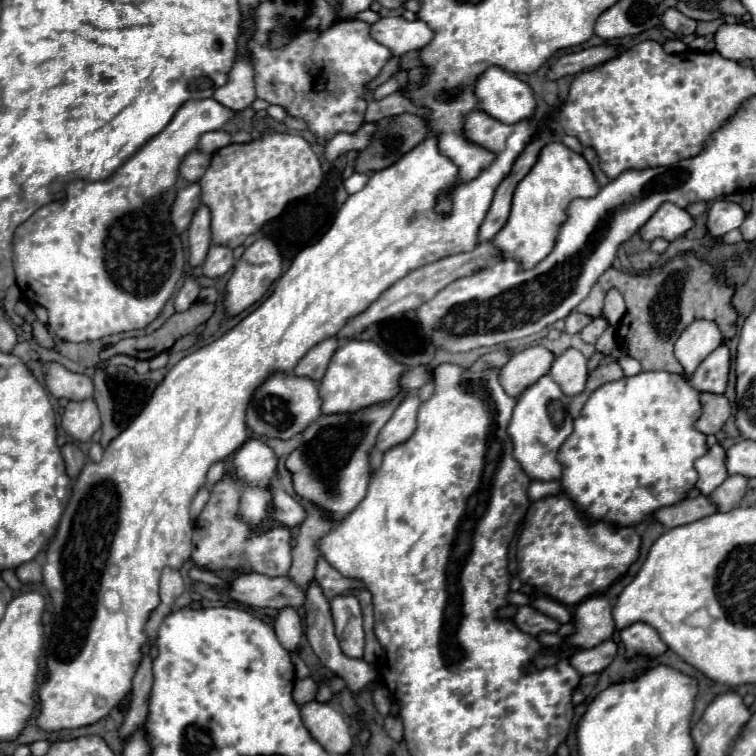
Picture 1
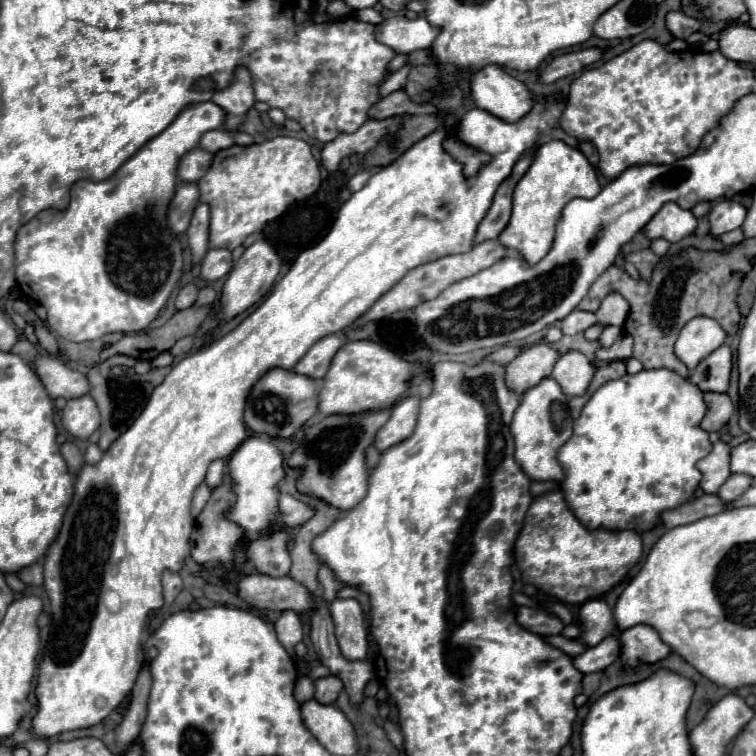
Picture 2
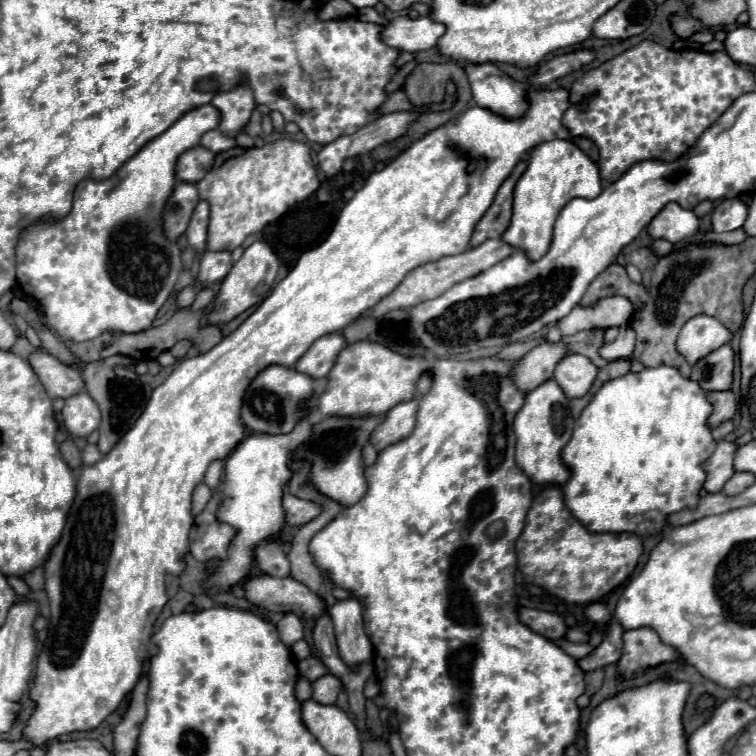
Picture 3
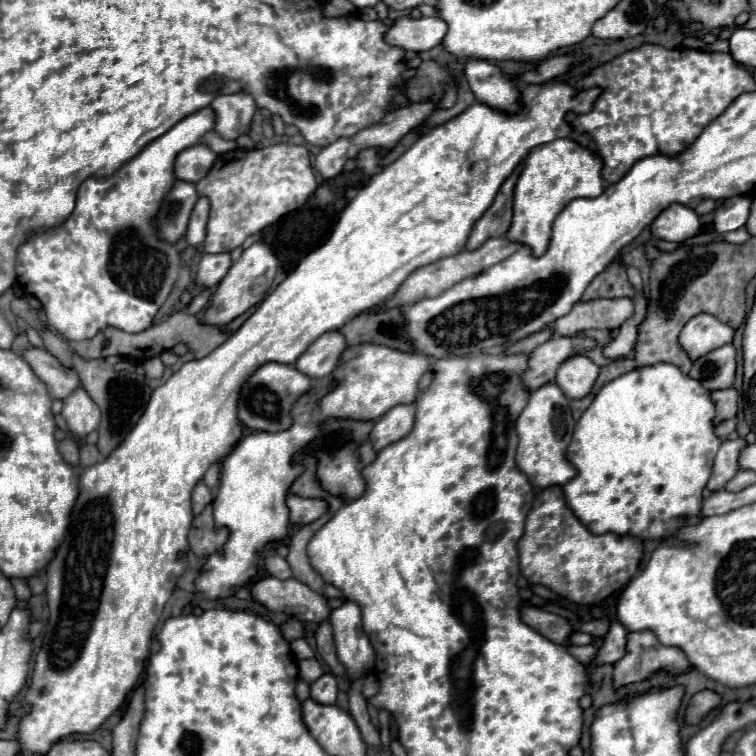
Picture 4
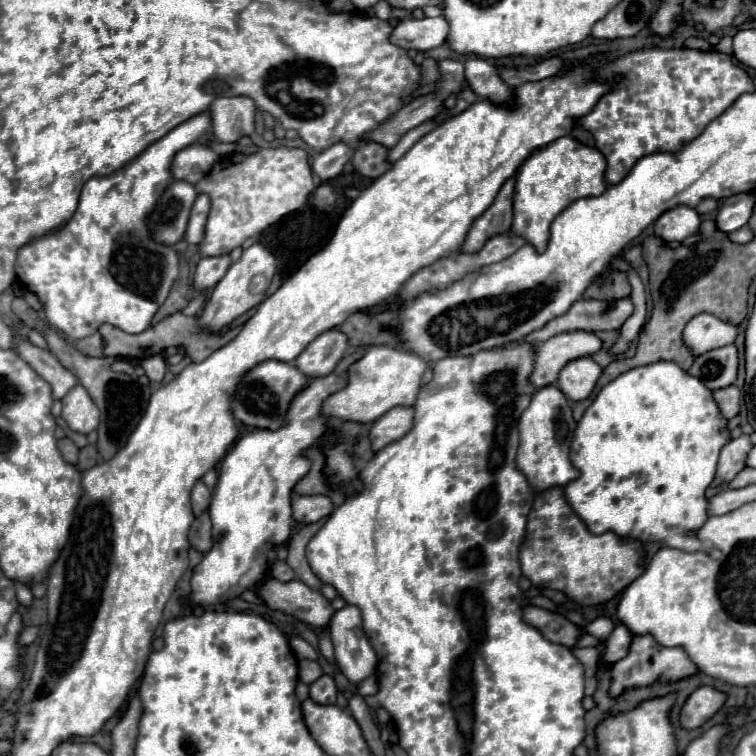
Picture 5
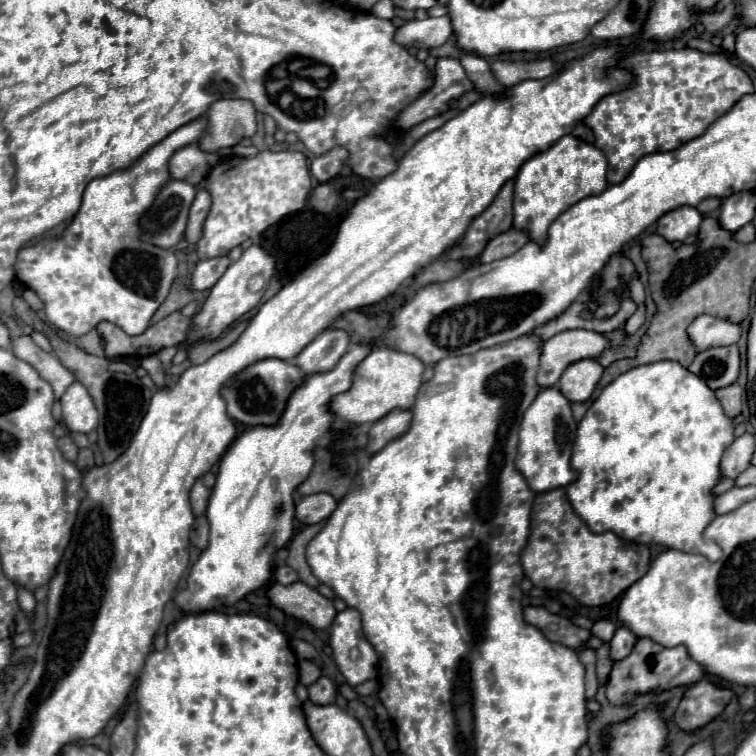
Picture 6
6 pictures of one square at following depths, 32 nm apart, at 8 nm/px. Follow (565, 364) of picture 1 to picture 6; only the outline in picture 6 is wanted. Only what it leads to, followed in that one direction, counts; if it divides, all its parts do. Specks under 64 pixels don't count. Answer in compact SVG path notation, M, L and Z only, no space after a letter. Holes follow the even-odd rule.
M592 358L572 362L562 372L562 376L558 380L558 388L560 388L560 392L564 392L564 396L570 402L584 402L592 396L602 372L604 372L604 368Z

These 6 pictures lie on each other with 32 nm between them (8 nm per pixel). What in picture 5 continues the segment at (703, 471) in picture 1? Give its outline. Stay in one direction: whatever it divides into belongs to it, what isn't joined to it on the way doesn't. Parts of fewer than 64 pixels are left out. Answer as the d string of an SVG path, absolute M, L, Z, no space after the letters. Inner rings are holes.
M740 436L724 444L720 450L716 474L710 486L720 486L722 482L730 482L744 468L744 452L748 452L748 448L752 448L752 442L748 436Z

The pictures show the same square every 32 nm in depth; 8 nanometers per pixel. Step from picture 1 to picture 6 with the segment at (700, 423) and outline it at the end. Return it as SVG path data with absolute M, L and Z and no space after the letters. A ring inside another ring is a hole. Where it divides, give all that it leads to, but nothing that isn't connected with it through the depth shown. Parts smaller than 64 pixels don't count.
M730 384L728 388L716 390L716 398L720 400L726 416L734 418L740 414L740 410L742 410L742 388L738 384Z

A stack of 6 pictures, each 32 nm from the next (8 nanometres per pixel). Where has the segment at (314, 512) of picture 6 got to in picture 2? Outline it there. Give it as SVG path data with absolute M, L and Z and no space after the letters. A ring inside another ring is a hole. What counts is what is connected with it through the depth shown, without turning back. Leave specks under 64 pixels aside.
M280 490L280 494L278 494L278 518L282 524L286 524L290 528L302 526L310 516L312 516L312 510L304 502L300 502L294 496L290 496L288 492Z

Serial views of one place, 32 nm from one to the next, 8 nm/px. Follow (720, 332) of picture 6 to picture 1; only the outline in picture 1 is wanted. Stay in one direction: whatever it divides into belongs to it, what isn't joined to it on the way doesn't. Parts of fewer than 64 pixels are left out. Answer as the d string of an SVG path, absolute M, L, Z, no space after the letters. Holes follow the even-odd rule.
M696 320L692 322L676 340L674 356L684 368L682 376L686 380L692 378L694 370L700 366L700 362L722 344L720 330L710 320Z

